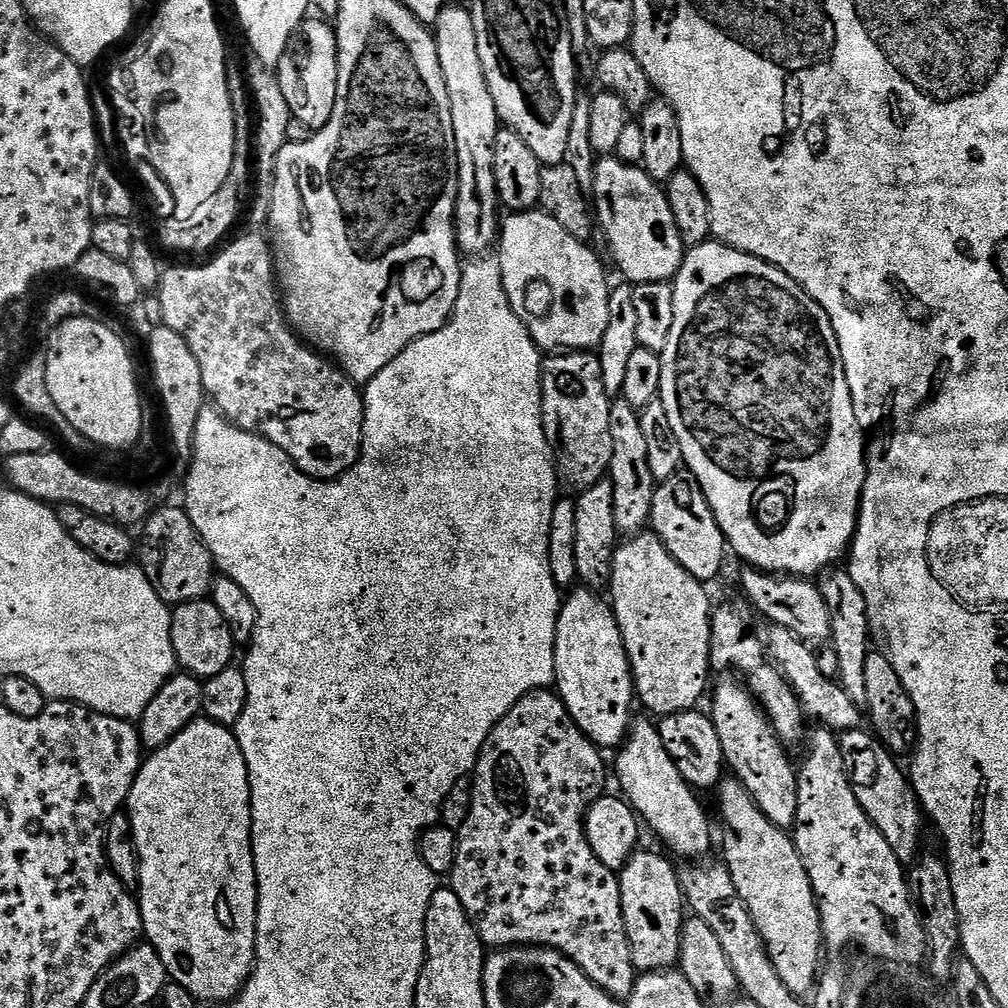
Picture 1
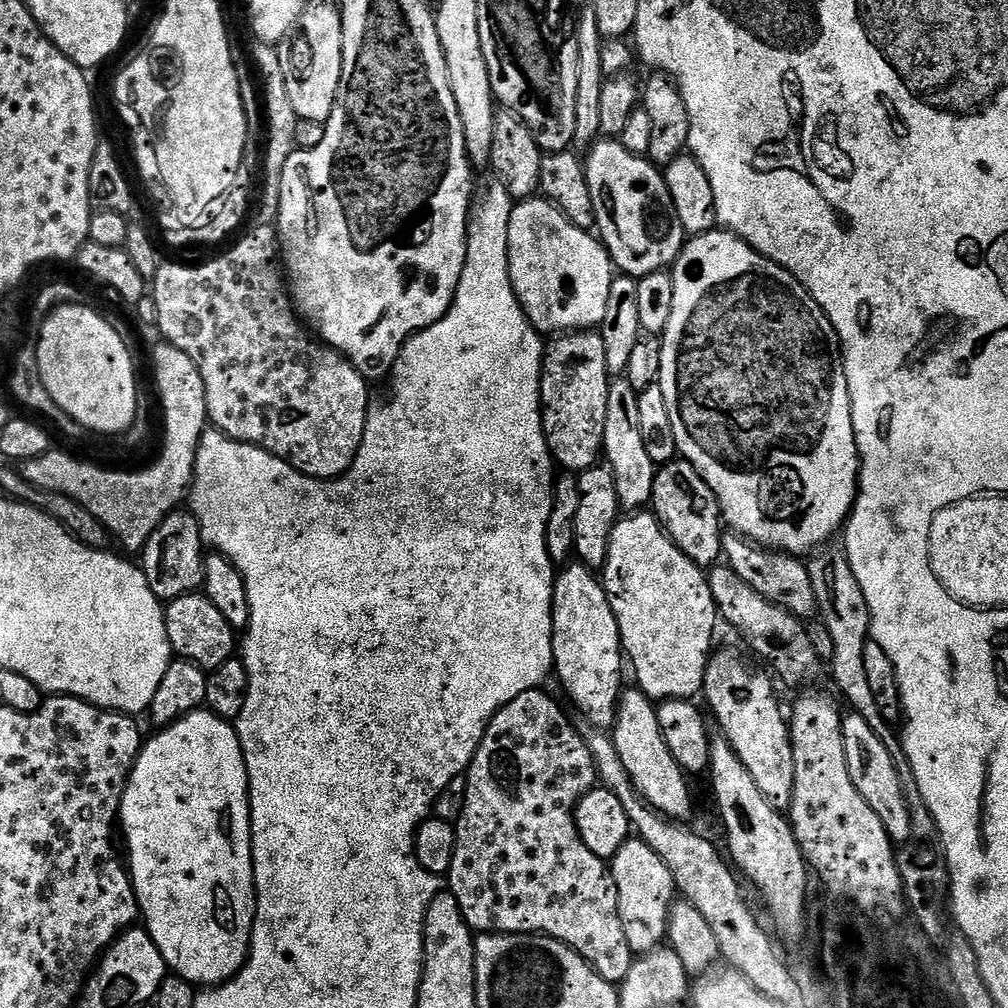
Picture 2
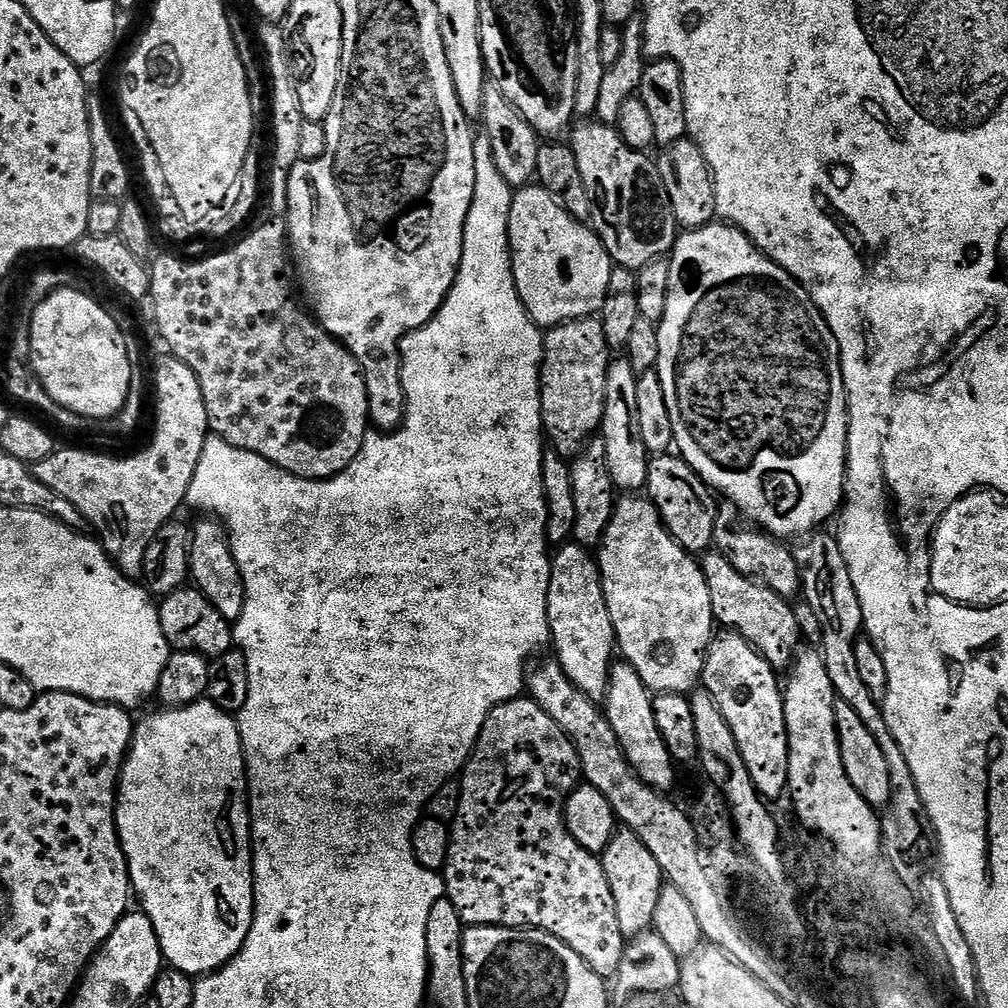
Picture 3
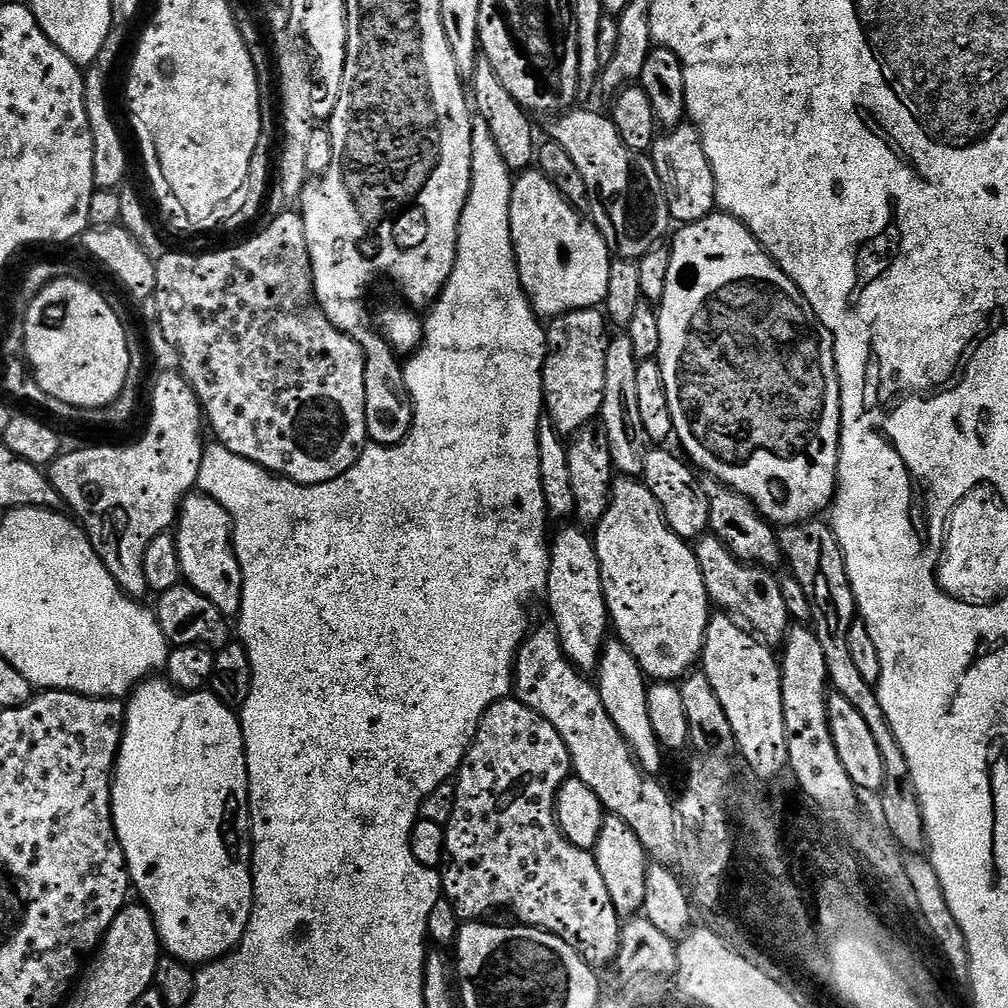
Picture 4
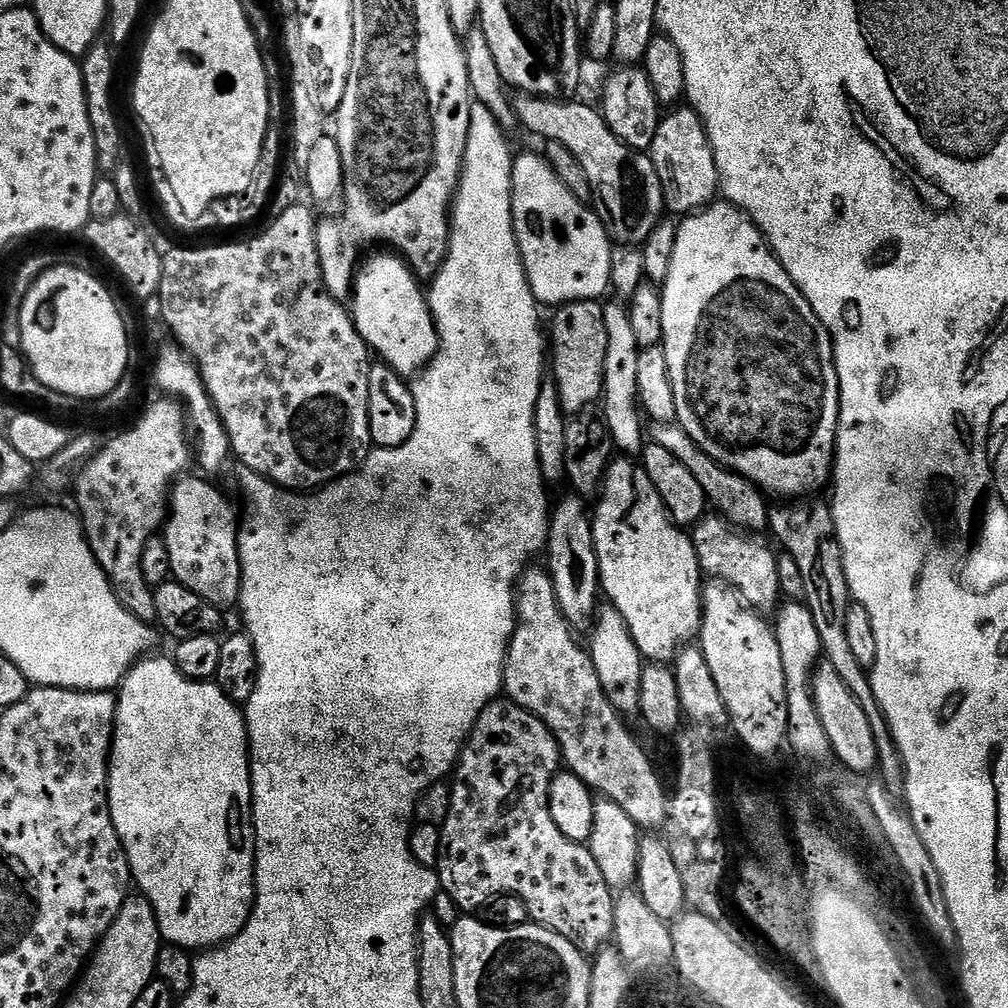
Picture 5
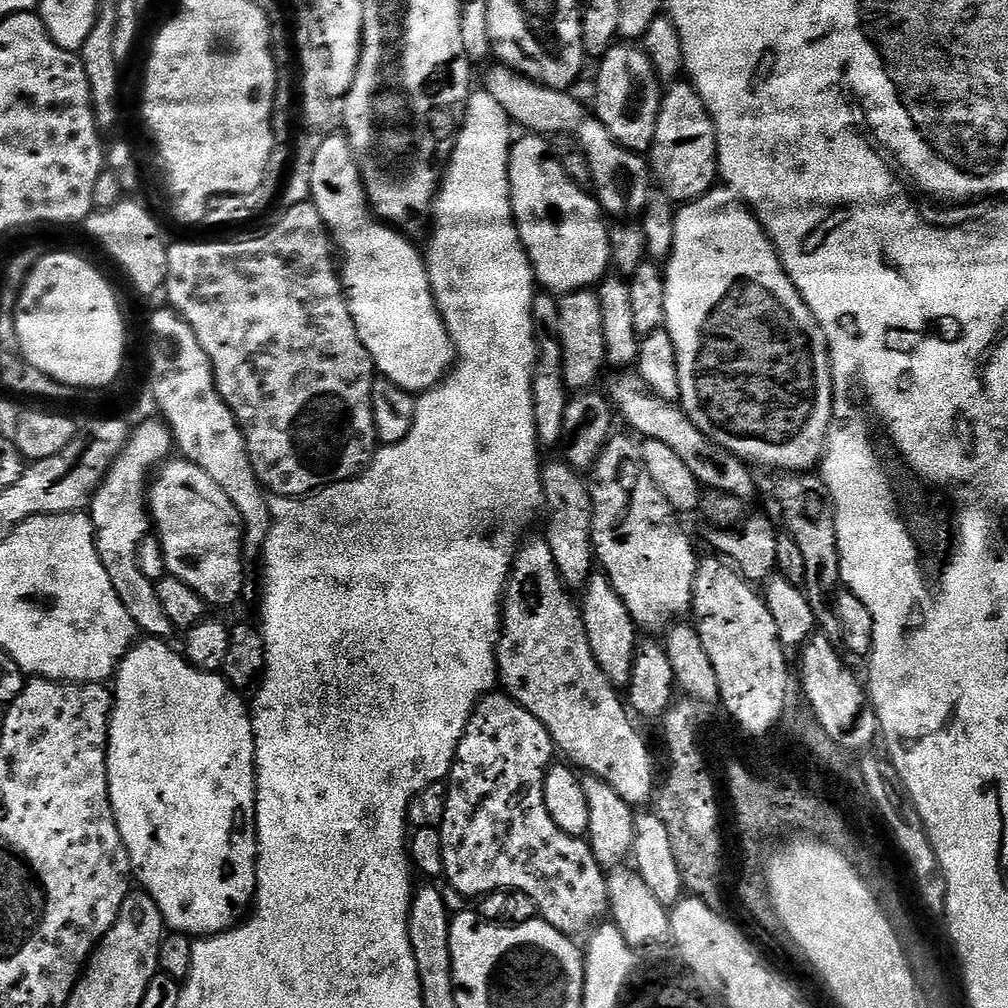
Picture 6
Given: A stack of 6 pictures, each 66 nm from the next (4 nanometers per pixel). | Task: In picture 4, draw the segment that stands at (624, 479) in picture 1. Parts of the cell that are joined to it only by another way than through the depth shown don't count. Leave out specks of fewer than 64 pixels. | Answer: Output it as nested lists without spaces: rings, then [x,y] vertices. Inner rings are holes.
[[[627,334],[616,335],[609,339],[606,350],[606,390],[599,419],[606,430],[606,438],[610,438],[613,469],[621,477],[640,478],[644,475],[646,454],[650,451],[646,426],[642,426],[642,413],[638,407],[637,379],[640,361],[634,354],[634,342],[630,342]]]

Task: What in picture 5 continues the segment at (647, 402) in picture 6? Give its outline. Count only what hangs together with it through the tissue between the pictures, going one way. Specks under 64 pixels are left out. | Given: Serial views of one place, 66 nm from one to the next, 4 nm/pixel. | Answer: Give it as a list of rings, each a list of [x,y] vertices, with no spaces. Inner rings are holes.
[[[661,424],[653,429],[653,432],[652,429],[650,432],[651,439],[666,450],[670,450],[670,454],[674,454],[674,458],[678,458],[678,462],[682,462],[682,466],[686,466],[686,470],[690,470],[694,478],[698,478],[698,486],[702,486],[709,505],[733,528],[745,534],[764,534],[760,532],[769,531],[770,504],[764,501],[766,496],[761,489],[751,484],[744,476],[739,476],[736,472],[731,472],[718,462],[714,462],[714,458],[706,455],[692,441],[690,434],[686,434],[686,430],[682,430],[676,424]]]

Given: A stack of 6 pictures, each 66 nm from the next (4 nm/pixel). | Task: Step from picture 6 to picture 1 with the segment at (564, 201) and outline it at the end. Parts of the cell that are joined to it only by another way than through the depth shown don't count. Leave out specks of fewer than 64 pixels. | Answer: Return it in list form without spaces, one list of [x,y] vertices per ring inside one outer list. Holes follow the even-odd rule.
[[[542,210],[513,212],[503,217],[498,232],[498,263],[504,279],[504,289],[508,295],[514,314],[526,326],[537,348],[541,350],[596,350],[606,334],[608,313],[608,293],[610,283],[604,273],[604,264],[596,257],[596,252],[585,241],[566,234],[550,214]]]

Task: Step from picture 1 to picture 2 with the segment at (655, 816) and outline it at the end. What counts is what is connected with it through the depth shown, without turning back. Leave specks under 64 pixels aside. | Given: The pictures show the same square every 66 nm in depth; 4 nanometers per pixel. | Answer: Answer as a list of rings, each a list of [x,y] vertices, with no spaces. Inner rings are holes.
[[[628,686],[621,691],[620,704],[616,708],[616,723],[611,729],[610,735],[614,746],[618,750],[618,758],[622,760],[622,766],[628,775],[628,781],[634,786],[636,793],[651,806],[655,812],[667,816],[673,822],[684,822],[692,812],[692,796],[688,793],[686,774],[674,762],[674,754],[666,746],[666,738],[662,738],[662,730],[658,726],[657,705],[649,696],[635,686]]]

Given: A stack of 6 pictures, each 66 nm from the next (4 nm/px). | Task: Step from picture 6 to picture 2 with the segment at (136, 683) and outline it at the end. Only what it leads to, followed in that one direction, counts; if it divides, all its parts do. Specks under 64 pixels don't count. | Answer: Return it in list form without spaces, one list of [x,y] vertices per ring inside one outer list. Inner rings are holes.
[[[197,710],[173,724],[161,727],[157,736],[143,741],[140,753],[128,776],[128,785],[120,803],[119,827],[124,827],[124,836],[128,839],[127,867],[130,869],[132,888],[136,892],[136,903],[143,927],[154,938],[158,950],[162,954],[165,965],[175,975],[190,982],[194,986],[215,986],[231,980],[248,959],[248,950],[252,947],[252,927],[256,921],[256,883],[254,882],[254,866],[252,865],[252,815],[248,801],[248,775],[246,762],[242,754],[242,746],[236,737],[235,727],[207,710]]]

